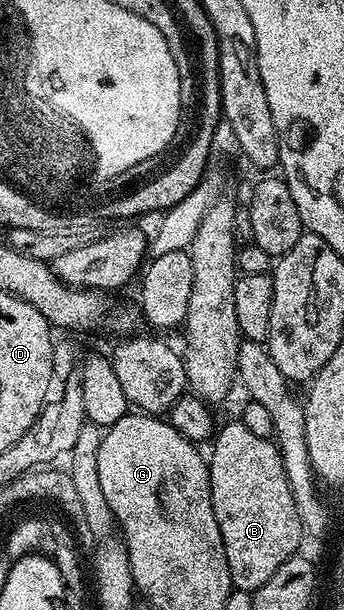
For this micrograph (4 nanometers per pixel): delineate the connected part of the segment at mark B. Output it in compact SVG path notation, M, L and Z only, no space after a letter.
M235 418L231 424L217 429L213 437L214 449L210 452L208 467L210 470L210 493L212 494L212 510L216 514L216 522L220 526L220 534L224 542L224 554L228 558L231 585L239 592L254 593L288 558L299 551L304 541L302 523L296 514L296 502L292 498L292 490L288 486L288 474L284 474L284 462L278 452L278 445L273 439L266 439L252 434L241 419Z

